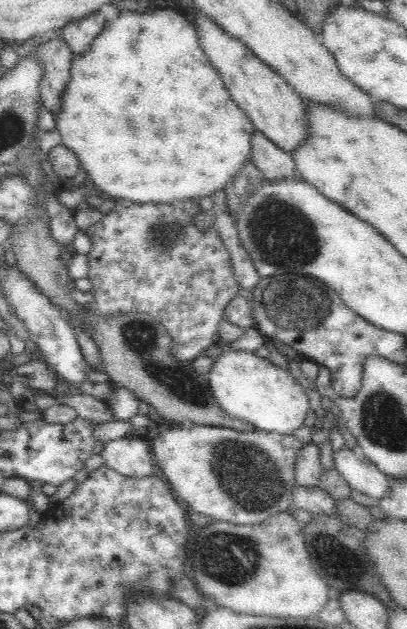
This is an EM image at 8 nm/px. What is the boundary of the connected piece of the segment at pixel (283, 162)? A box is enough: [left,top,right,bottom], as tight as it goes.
[250,131,300,182]

